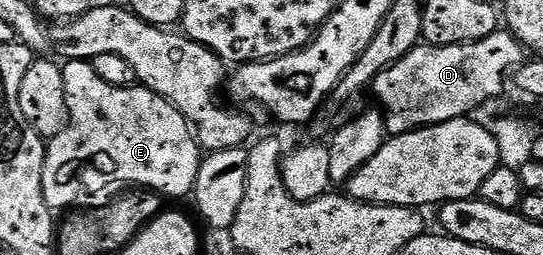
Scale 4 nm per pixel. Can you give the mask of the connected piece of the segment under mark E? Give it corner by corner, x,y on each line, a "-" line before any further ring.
68,61
63,71
68,115
62,132
47,142
42,171
42,191
49,209
71,210
83,197
104,193
111,185
147,189
164,199
189,196
195,190
202,160
200,142
193,126
169,101
139,83
110,87
94,75
91,61

